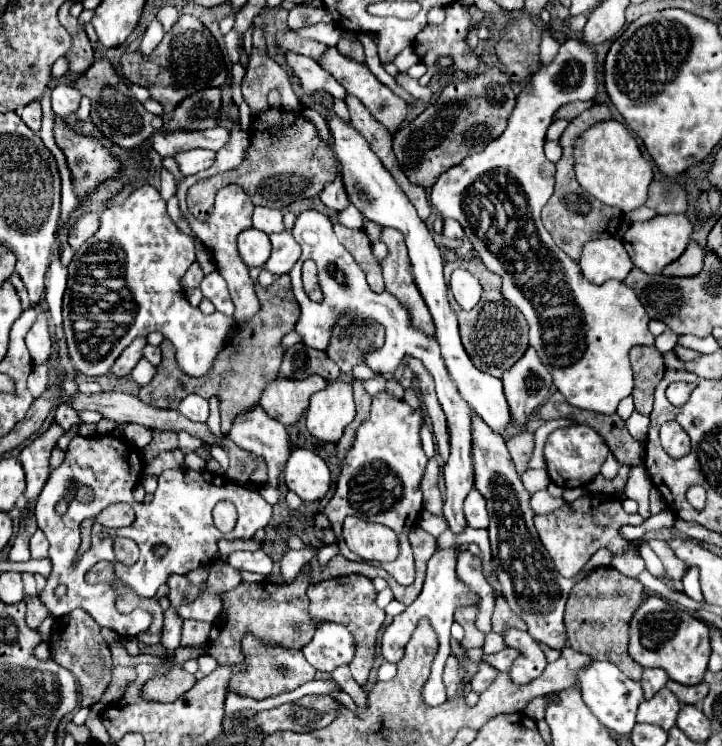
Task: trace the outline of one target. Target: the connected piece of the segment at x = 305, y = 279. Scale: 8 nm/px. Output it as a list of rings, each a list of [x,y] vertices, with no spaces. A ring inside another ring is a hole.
[[[312,260],[305,261],[302,266],[302,282],[306,293],[310,295],[310,299],[321,302],[323,299],[322,291],[317,278],[317,267]]]

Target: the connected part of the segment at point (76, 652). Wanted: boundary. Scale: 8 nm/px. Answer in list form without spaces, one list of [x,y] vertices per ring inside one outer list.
[[[74,611],[70,615],[64,615],[62,619],[54,621],[50,649],[52,649],[52,659],[64,669],[72,671],[72,675],[78,679],[82,705],[92,707],[94,703],[98,703],[102,693],[110,685],[112,667],[114,667],[110,647],[100,635],[100,625],[96,625],[96,621],[92,621],[92,617],[88,617],[88,613],[84,611]]]

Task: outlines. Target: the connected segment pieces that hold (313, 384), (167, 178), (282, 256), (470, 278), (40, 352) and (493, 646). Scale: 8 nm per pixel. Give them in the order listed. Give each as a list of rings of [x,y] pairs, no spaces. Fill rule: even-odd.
[[[312,375],[304,381],[278,377],[262,393],[260,405],[268,413],[268,417],[290,427],[290,425],[296,425],[304,415],[304,411],[308,409],[310,405],[308,401],[312,393],[324,387],[326,387],[326,381],[320,375]]]
[[[162,168],[161,171],[161,185],[160,185],[160,195],[165,200],[168,201],[172,196],[176,194],[177,187],[173,175],[166,169]]]
[[[290,231],[274,233],[270,235],[270,241],[272,241],[272,255],[266,261],[266,269],[272,271],[274,275],[284,275],[300,259],[300,245],[294,241]]]
[[[454,271],[450,279],[450,289],[454,289],[454,299],[464,311],[470,311],[480,301],[482,287],[478,279],[468,271]]]
[[[40,313],[40,317],[32,325],[32,329],[28,331],[26,345],[28,345],[30,355],[32,355],[36,365],[48,361],[50,349],[52,349],[52,341],[50,341],[50,333],[48,333],[48,319],[46,319],[44,313]]]
[[[488,633],[486,635],[486,643],[484,643],[484,653],[498,653],[500,649],[506,649],[506,643],[504,643],[504,637],[498,635],[498,633]]]

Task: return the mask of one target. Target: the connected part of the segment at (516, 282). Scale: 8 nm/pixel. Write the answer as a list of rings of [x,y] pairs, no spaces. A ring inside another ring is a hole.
[[[570,37],[558,49],[558,55],[536,75],[532,75],[530,87],[522,89],[506,131],[498,139],[488,143],[486,151],[468,155],[460,165],[440,175],[434,189],[430,191],[430,201],[438,209],[438,213],[456,219],[462,225],[466,237],[472,241],[474,251],[484,261],[484,265],[502,277],[502,295],[524,313],[530,327],[530,345],[536,349],[538,357],[552,373],[554,385],[566,397],[566,401],[578,409],[590,409],[610,415],[616,411],[618,403],[634,389],[628,351],[634,345],[654,343],[654,335],[648,331],[650,317],[638,301],[636,293],[622,281],[592,285],[582,275],[578,263],[572,261],[552,241],[550,233],[540,221],[540,211],[554,191],[554,163],[544,157],[546,131],[552,125],[554,113],[562,105],[578,99],[594,99],[596,93],[596,49],[586,45],[582,39]]]

